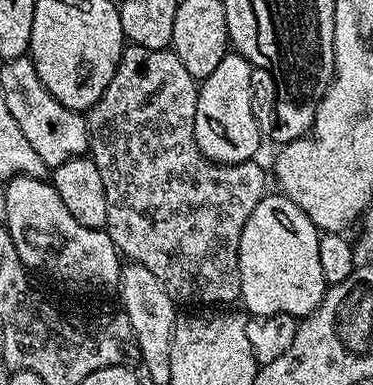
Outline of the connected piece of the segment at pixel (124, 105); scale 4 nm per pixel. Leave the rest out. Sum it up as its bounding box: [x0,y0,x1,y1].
[87,45,266,308]

